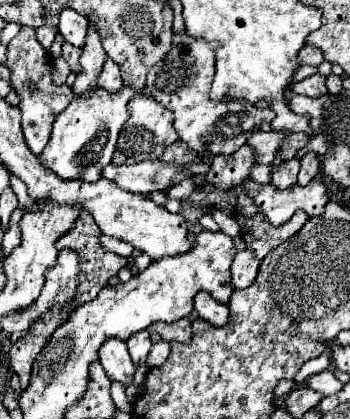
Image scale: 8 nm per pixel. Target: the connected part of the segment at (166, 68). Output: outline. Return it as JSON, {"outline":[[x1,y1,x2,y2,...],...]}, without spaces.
{"outline":[[173,33,171,53,165,55,157,65,149,67,147,89,153,99,175,115,175,131,191,149,209,155,231,155,247,141,247,135,257,129,257,107,237,99,213,101,209,97,213,73,215,51,209,47,209,43,189,33]]}

